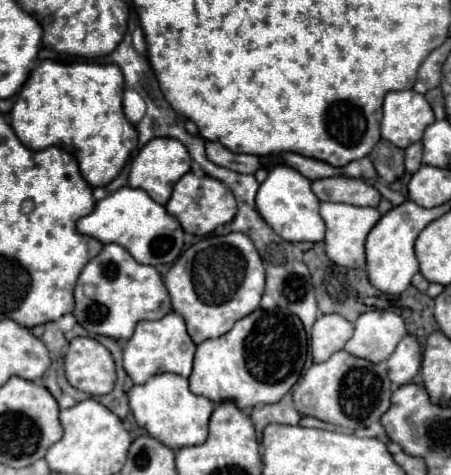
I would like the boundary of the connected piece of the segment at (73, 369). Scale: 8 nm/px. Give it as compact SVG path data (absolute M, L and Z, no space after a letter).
M73 338L65 354L65 374L73 388L103 396L113 390L115 362L111 352L95 338Z

